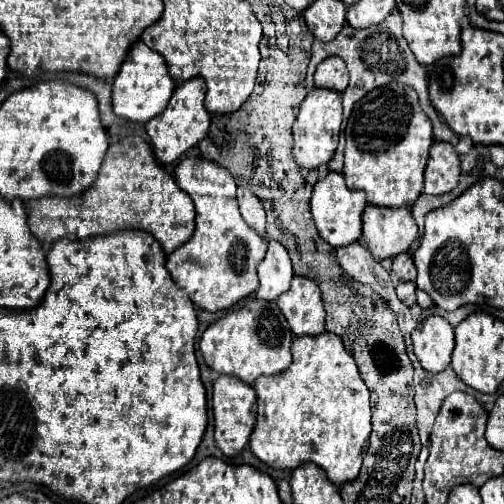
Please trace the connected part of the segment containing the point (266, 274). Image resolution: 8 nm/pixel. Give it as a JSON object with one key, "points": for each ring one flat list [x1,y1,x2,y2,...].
{"points":[[269,240,267,256,259,264,257,298,269,300,269,302,277,300,279,294,289,290,291,278,293,278,293,268,291,268,287,250,277,240]]}

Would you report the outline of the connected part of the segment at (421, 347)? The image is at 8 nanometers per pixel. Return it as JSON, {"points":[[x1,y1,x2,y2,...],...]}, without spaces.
{"points":[[429,316,411,334,415,356,423,370,441,372,451,364,453,326,441,316]]}

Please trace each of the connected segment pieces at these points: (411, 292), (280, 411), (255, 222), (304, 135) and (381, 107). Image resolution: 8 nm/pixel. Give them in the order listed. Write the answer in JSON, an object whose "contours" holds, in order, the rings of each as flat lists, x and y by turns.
{"contours":[[[399,282,399,286,397,286,397,296,399,296,399,300,401,300,403,304,413,306,413,304,415,304,415,290,417,290,417,286,415,286,413,282]],[[323,332,319,336,299,336,293,340,291,352,293,362,287,370,275,376,261,376,253,384,259,408,249,448,255,458,277,470,293,470,303,462,313,462,327,472,329,482,335,486,355,480,359,476,371,434,369,390,359,376,357,364,343,348,341,338,331,332]],[[239,188,237,202,239,202,239,210,241,210,243,220,259,234,265,234,265,210,263,210,261,200,253,192,249,192,247,188]],[[313,90,307,94,307,98,301,102,295,126,293,126,293,138,295,138,295,160,303,168,319,168,321,164,327,164,337,148,339,142,339,126,341,126,341,94,333,90]],[[391,84,385,88,371,90,357,102,347,122,345,134,347,134,347,146,345,146,343,176,347,180,347,186,351,190,363,190,367,194,367,202,373,206,387,206,387,208,413,206,413,202,419,198,423,190,423,170,427,164,429,148,433,144,431,120,423,114,417,102,417,94,403,84]]]}

